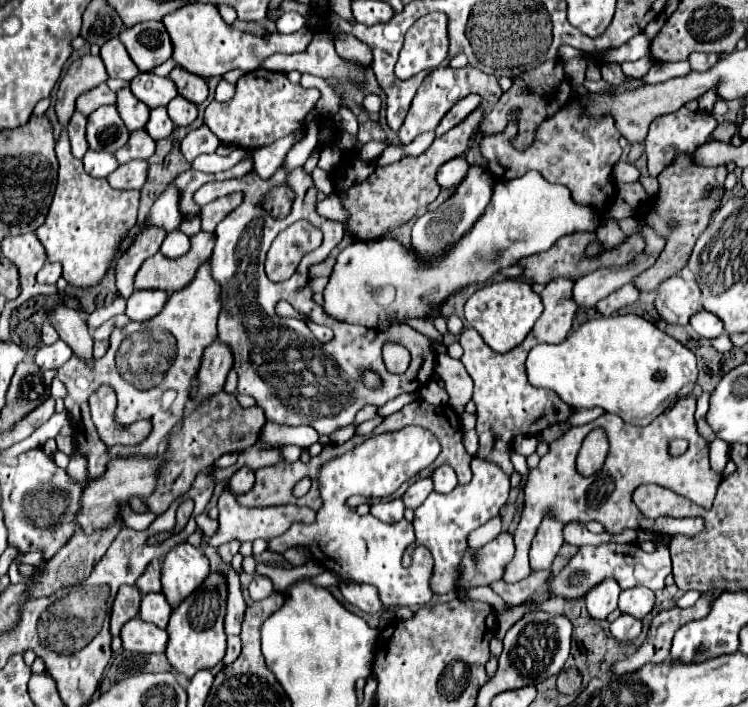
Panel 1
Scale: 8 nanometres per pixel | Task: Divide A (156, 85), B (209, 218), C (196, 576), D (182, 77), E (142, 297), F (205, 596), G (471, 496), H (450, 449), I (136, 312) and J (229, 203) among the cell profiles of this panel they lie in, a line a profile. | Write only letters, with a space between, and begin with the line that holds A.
A
B J
C
D
E I
F
G
H

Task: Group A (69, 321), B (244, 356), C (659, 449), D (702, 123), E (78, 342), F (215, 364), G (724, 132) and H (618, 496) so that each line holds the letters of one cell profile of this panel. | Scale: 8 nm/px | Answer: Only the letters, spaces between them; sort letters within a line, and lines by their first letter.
A E
B
C H
D
F
G

